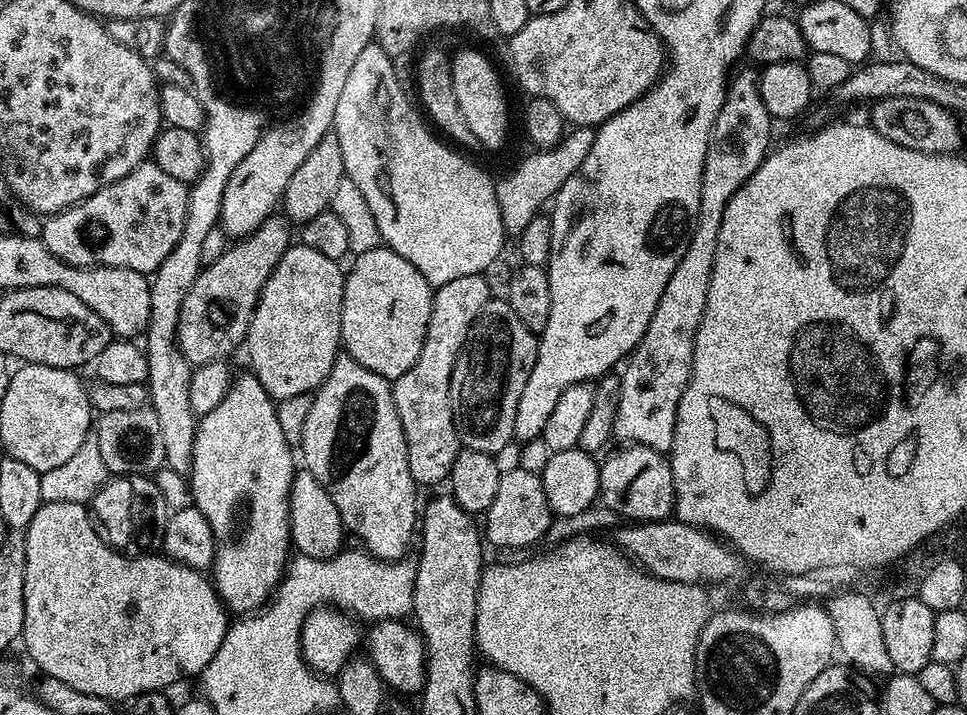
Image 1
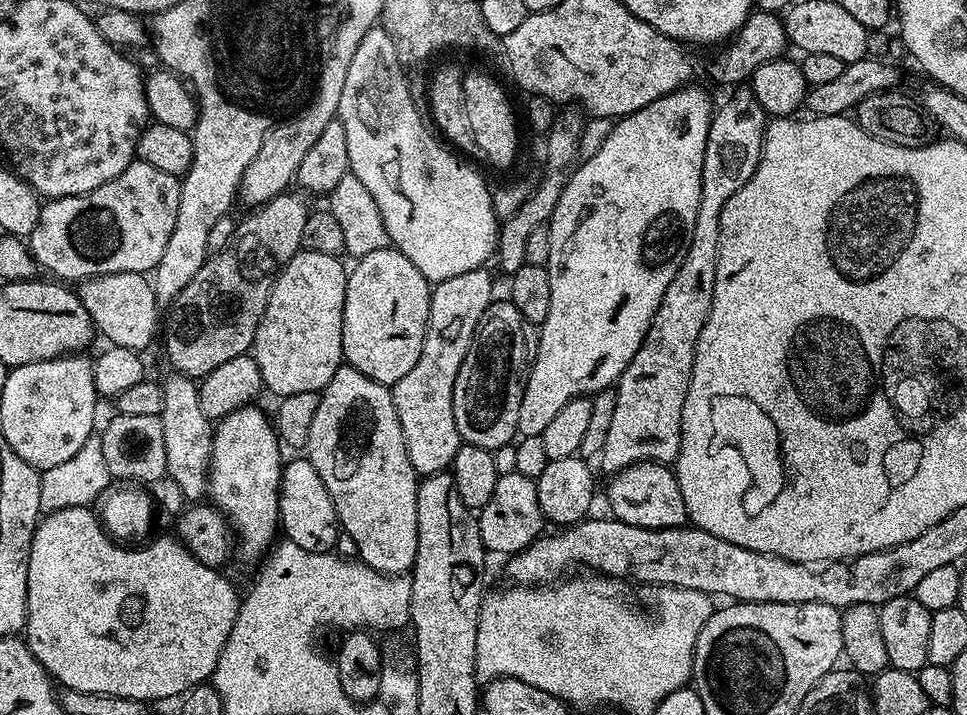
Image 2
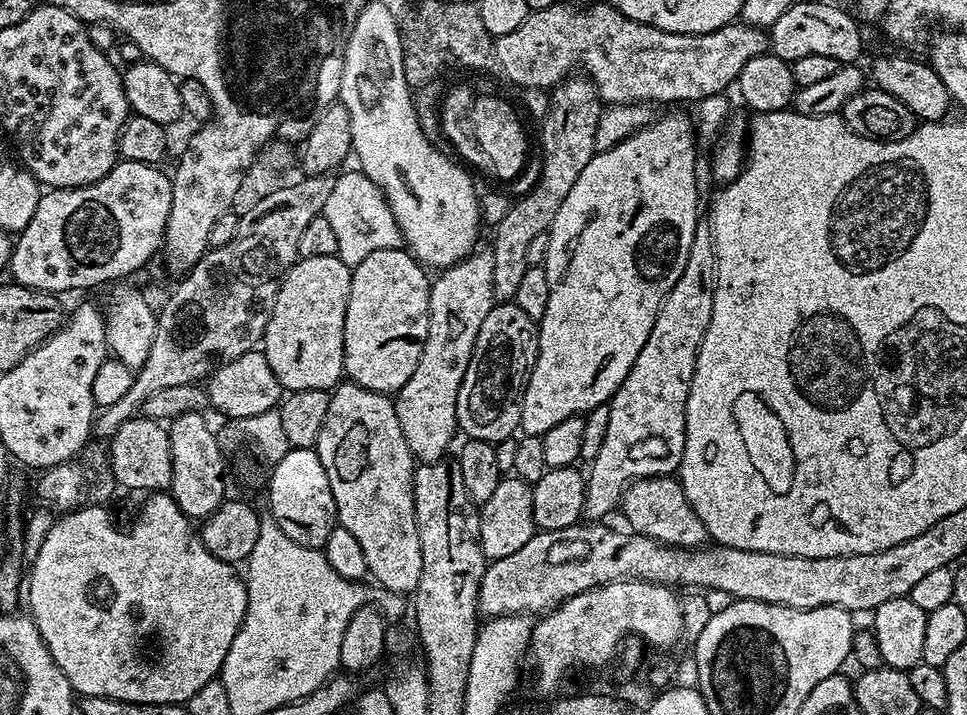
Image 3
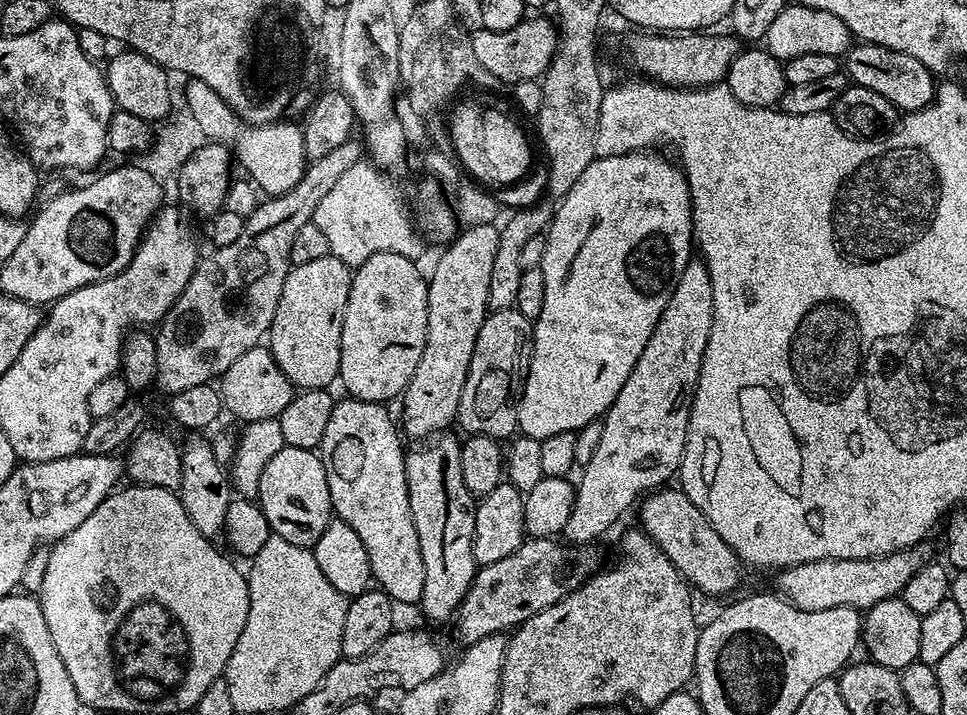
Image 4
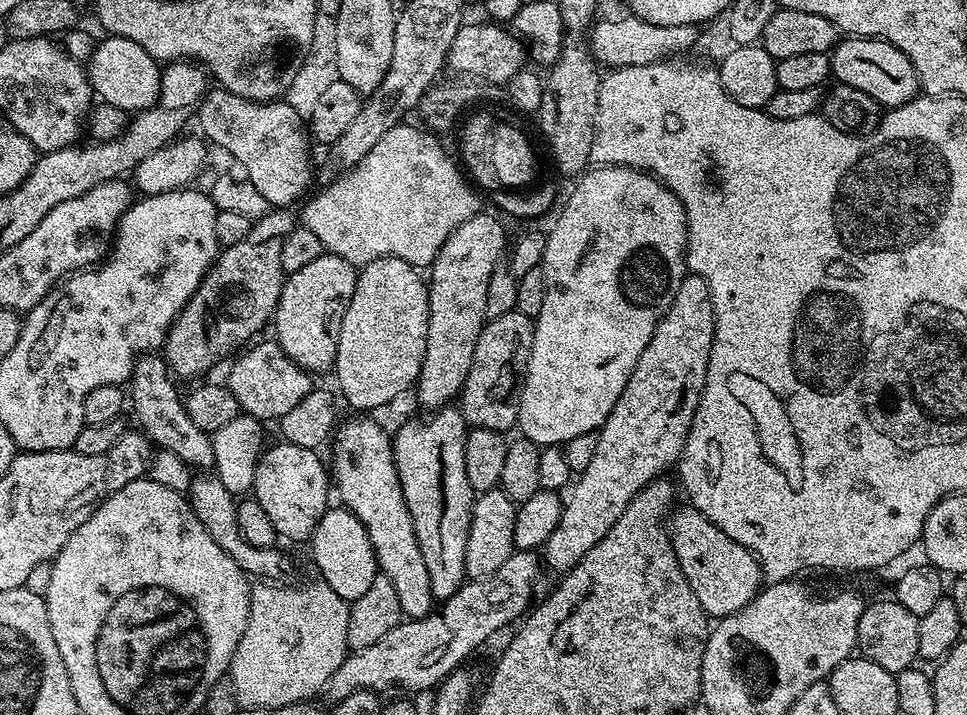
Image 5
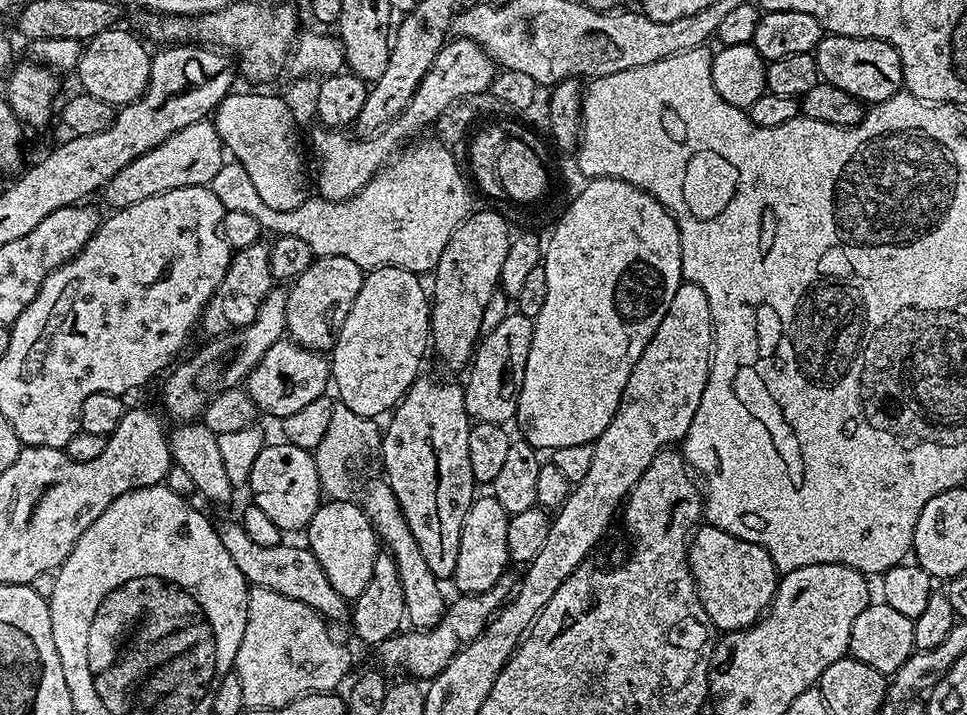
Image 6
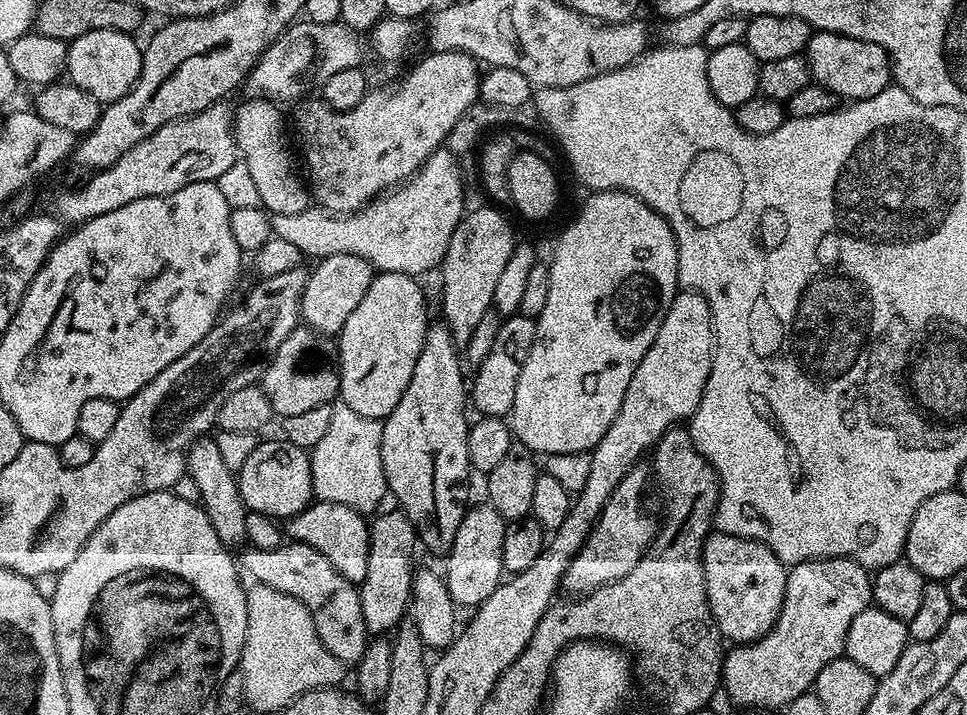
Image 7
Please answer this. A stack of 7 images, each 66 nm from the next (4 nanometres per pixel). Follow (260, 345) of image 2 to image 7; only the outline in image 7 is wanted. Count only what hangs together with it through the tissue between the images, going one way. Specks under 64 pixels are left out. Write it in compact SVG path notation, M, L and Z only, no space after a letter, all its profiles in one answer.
M354 254L325 256L317 264L320 265L316 269L313 267L308 273L308 284L300 303L300 318L313 332L335 337L342 330L346 318L354 314L354 306L358 306L366 290L370 290L374 269L370 262Z

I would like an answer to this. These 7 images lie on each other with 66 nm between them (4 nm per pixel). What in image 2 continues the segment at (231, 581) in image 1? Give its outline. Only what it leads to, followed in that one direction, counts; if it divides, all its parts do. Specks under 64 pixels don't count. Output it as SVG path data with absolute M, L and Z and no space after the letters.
M256 407L234 410L215 425L208 496L211 503L228 517L232 531L238 537L238 556L259 561L273 547L280 528L282 445L269 413L267 416Z

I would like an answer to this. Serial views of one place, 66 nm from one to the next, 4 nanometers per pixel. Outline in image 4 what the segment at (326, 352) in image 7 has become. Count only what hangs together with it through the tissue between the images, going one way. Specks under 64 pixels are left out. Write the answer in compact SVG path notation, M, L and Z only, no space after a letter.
M257 346L246 350L230 370L226 370L219 377L218 387L220 390L220 403L223 411L232 416L237 416L241 422L249 422L260 419L279 418L282 410L290 406L294 395L294 385L286 374L274 362L271 351L267 347Z

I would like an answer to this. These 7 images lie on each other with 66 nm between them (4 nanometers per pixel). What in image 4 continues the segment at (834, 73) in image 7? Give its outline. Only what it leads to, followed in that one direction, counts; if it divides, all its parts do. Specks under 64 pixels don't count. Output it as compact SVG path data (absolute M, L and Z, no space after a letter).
M860 42L849 48L846 53L846 75L852 84L874 90L874 94L882 94L886 102L904 114L927 108L934 99L934 73L922 66L918 58L910 58L910 54L890 50L886 46Z

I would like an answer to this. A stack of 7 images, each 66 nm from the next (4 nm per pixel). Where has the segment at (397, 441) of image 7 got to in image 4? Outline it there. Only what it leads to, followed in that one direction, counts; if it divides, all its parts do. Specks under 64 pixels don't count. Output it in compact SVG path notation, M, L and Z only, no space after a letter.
M440 434L435 438L429 439L427 442L421 443L419 446L405 455L404 461L406 462L406 486L410 494L410 514L414 518L414 530L418 530L418 546L422 550L422 570L426 574L426 582L422 582L422 598L418 605L419 611L422 610L432 620L448 620L451 621L456 615L456 611L460 608L462 598L466 598L466 594L470 590L472 580L476 577L478 565L474 558L474 518L476 517L477 501L474 499L472 492L466 490L466 481L462 479L462 458L460 457L459 439L455 440L454 437L448 436L452 434Z

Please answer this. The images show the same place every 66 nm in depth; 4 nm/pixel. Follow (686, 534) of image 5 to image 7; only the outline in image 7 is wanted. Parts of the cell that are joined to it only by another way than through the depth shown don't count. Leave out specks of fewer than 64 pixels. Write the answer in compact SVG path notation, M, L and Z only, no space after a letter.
M719 530L713 531L704 544L706 598L710 614L714 614L714 622L725 641L733 640L731 643L736 646L753 644L754 641L761 640L776 625L786 594L788 573L789 569L777 558L774 550L770 550L762 542L738 538L734 534L726 534Z

